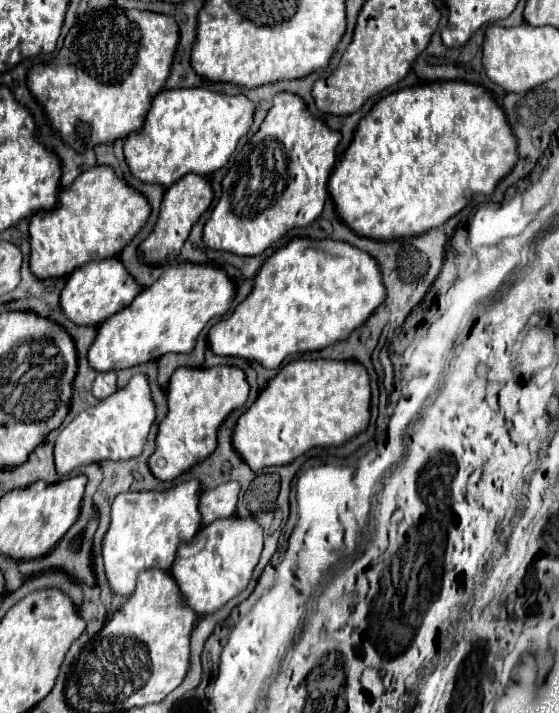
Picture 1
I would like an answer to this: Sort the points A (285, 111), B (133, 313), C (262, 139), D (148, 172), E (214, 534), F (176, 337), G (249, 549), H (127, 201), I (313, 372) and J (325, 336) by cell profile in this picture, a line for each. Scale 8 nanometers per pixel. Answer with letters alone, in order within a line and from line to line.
A C
B F
D
E G
H
I
J

